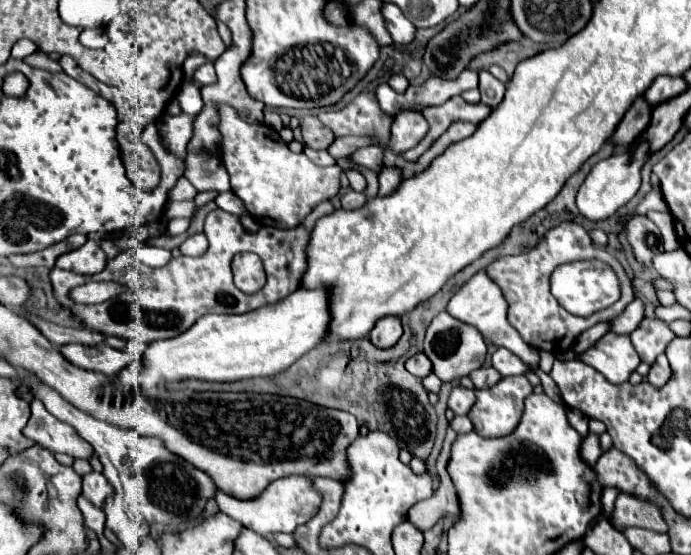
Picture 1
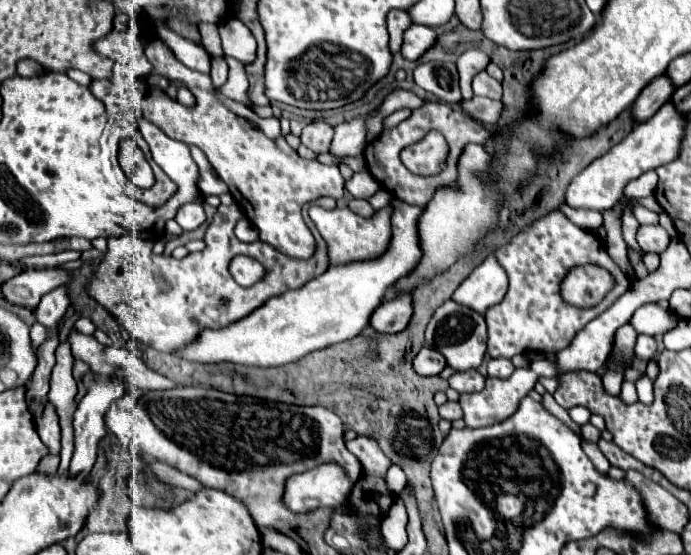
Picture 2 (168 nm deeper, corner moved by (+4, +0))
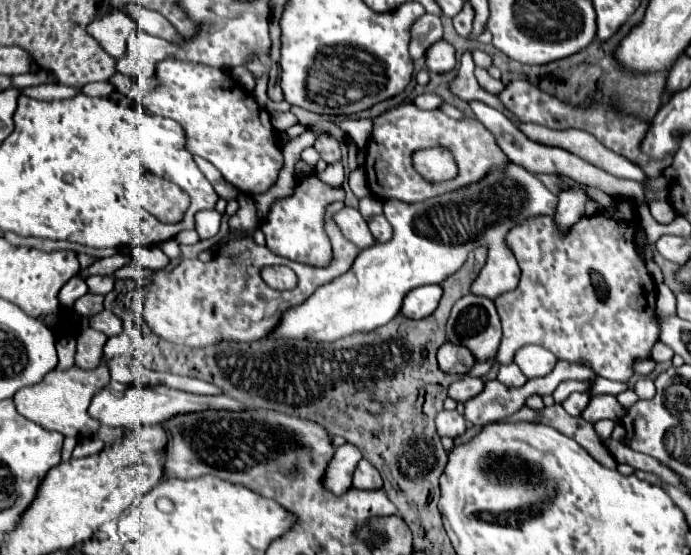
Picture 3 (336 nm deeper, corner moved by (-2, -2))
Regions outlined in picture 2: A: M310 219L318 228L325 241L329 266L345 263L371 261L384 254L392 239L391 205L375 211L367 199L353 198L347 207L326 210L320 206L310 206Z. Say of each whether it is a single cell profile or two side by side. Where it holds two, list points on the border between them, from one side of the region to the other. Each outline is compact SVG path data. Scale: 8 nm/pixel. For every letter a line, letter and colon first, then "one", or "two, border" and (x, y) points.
A: two, border (347, 205), (361, 216), (369, 216), (375, 212)

